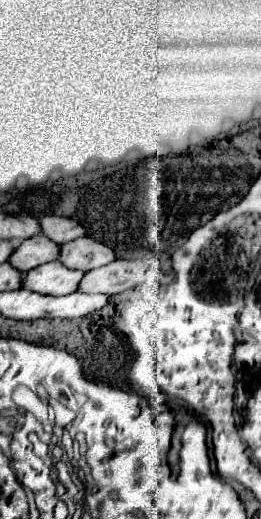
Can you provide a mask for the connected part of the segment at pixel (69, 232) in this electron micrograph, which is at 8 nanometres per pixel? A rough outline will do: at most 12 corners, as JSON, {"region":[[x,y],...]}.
{"region":[[62,216],[38,218],[42,234],[52,242],[70,242],[86,230]]}

